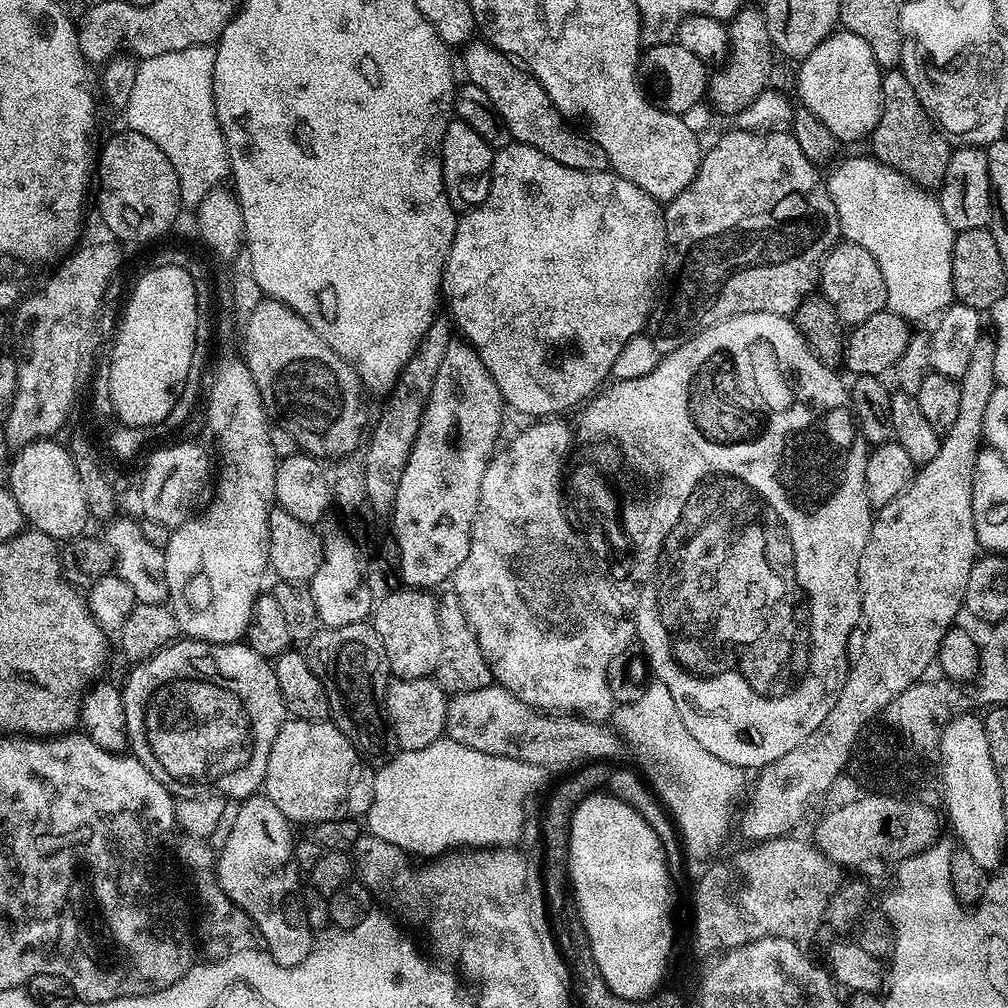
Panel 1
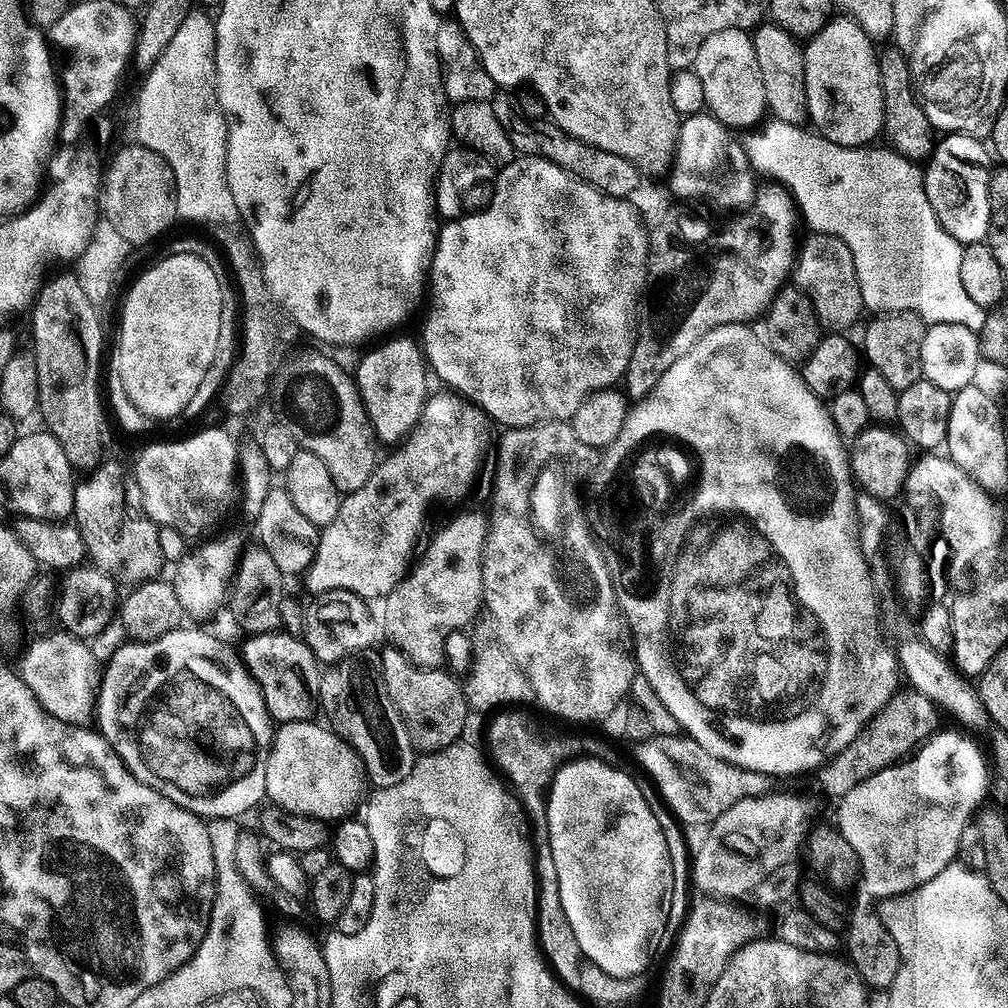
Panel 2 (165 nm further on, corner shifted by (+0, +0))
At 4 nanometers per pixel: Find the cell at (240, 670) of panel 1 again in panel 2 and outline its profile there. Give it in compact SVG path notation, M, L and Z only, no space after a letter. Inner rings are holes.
M181 626L170 630L166 634L162 634L162 638L125 642L103 665L102 675L99 677L100 688L96 691L94 713L94 724L95 720L97 724L95 727L100 735L106 738L108 745L119 754L124 765L134 774L134 778L138 778L138 782L146 782L146 786L151 788L156 785L156 776L152 776L152 772L144 772L144 768L140 768L140 756L136 756L136 744L132 744L132 736L128 736L128 724L132 724L132 720L136 720L136 712L140 712L140 704L144 704L144 696L148 696L148 692L152 692L152 688L156 688L156 684L160 684L160 680L164 680L164 676L172 676L172 672L180 672L180 668L192 668L192 672L196 672L196 676L204 676L204 680L212 680L212 684L220 684L220 688L224 688L224 692L228 692L228 696L232 696L232 700L236 700L236 708L240 708L240 712L244 712L244 716L248 716L248 720L252 720L252 724L256 724L256 728L260 728L260 732L264 732L264 736L274 735L274 721L266 710L260 687L244 667L237 649L235 652L234 649L227 648L218 637L211 636L210 633L203 632L200 628L188 627Z

